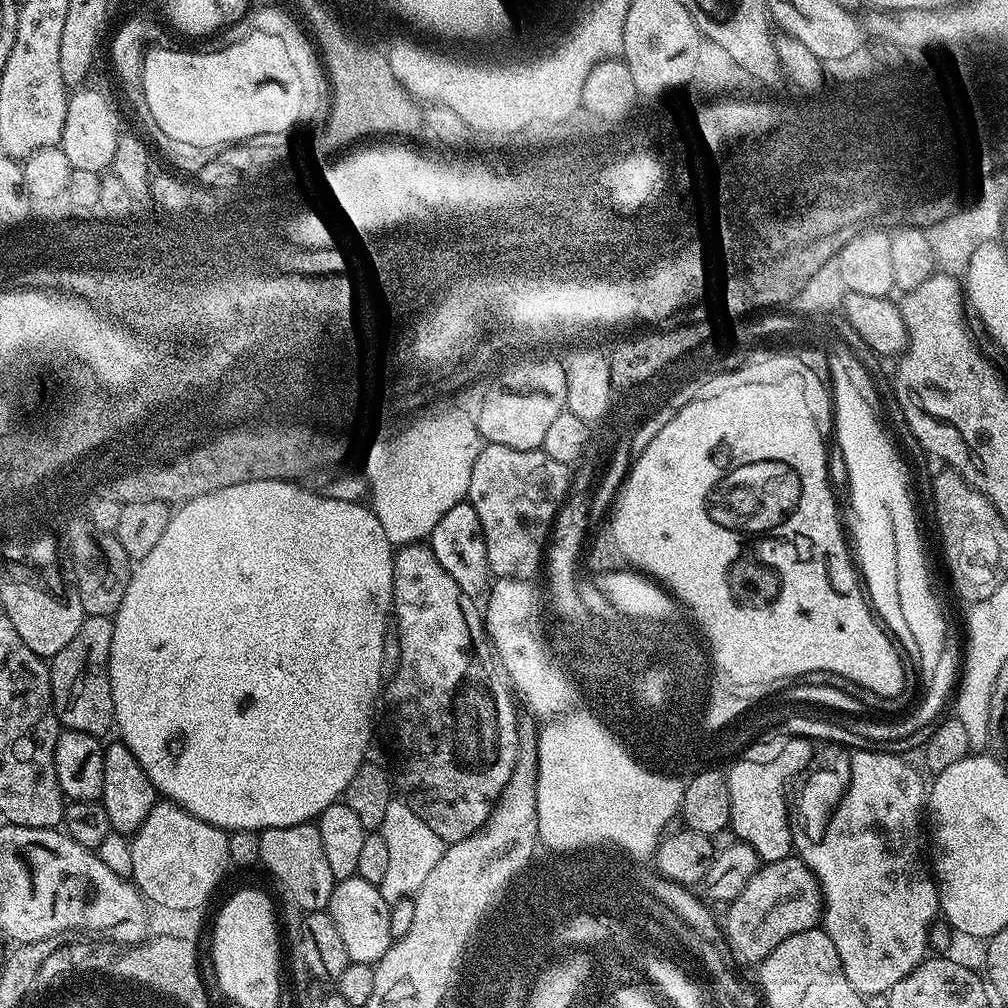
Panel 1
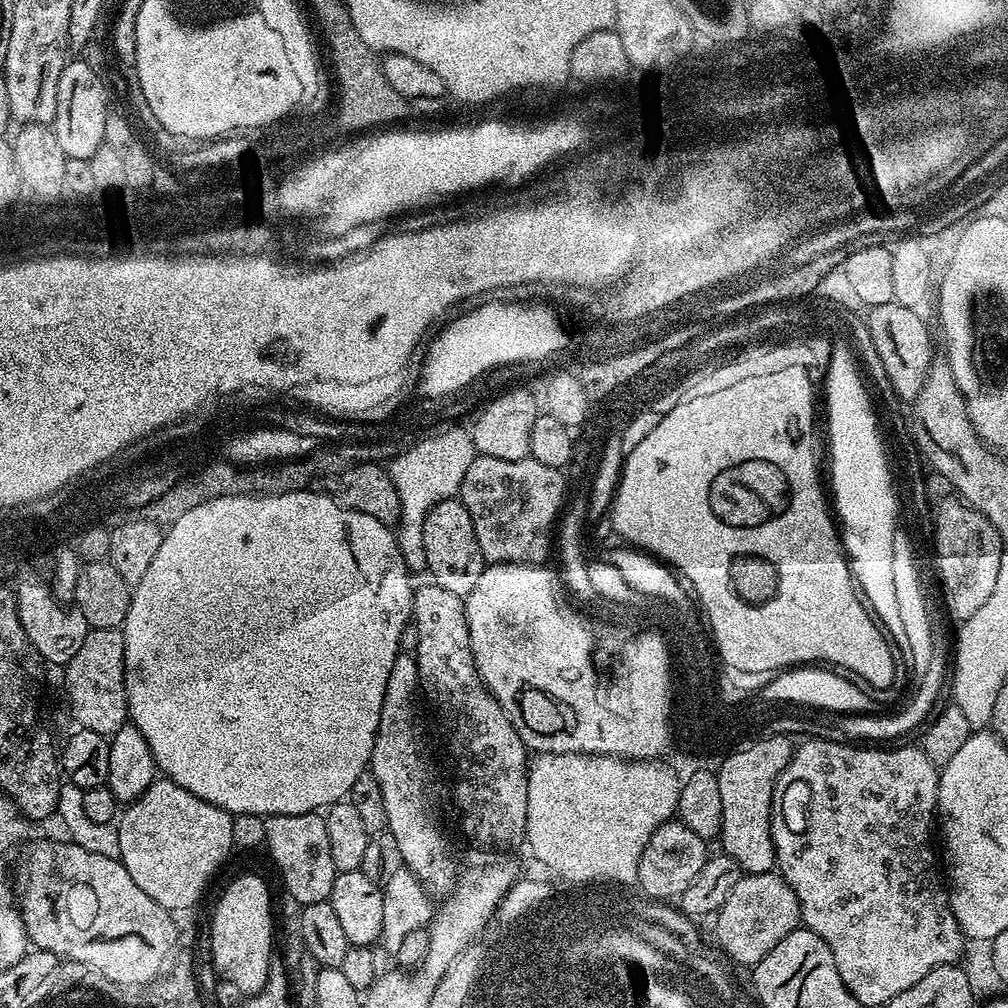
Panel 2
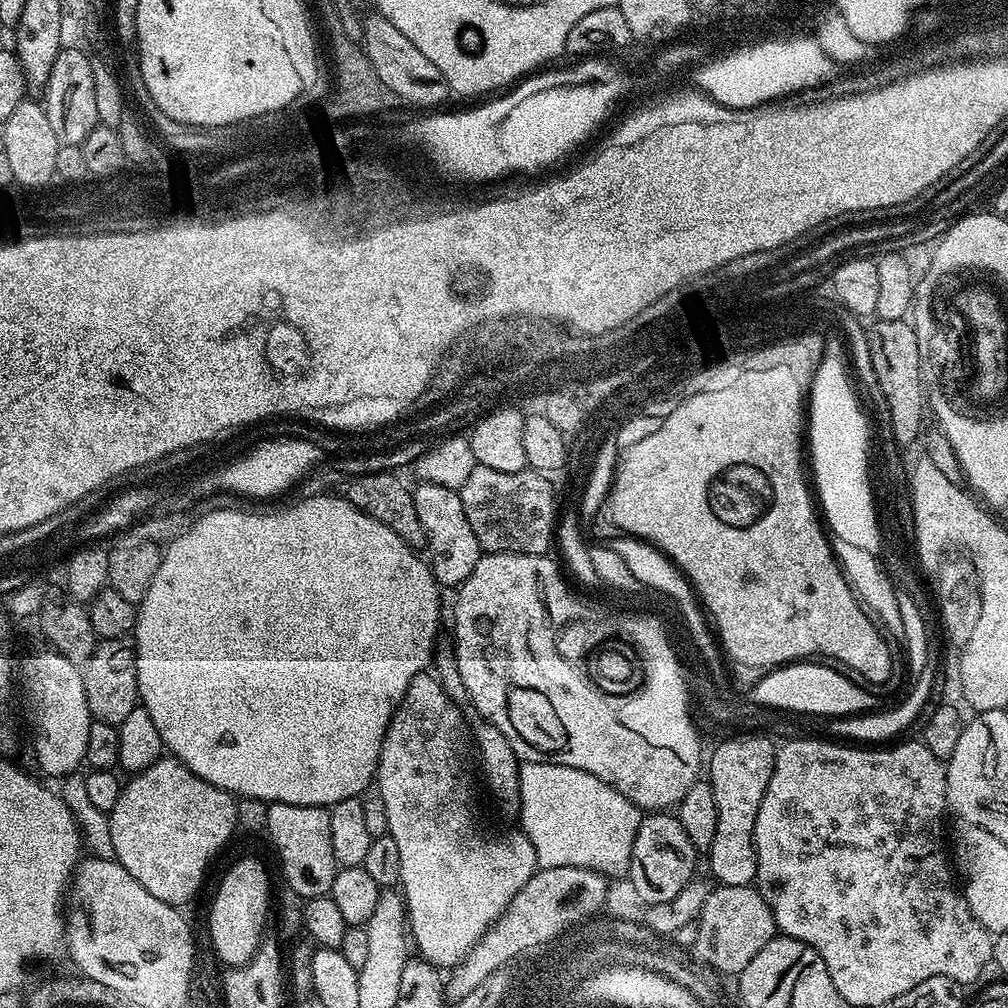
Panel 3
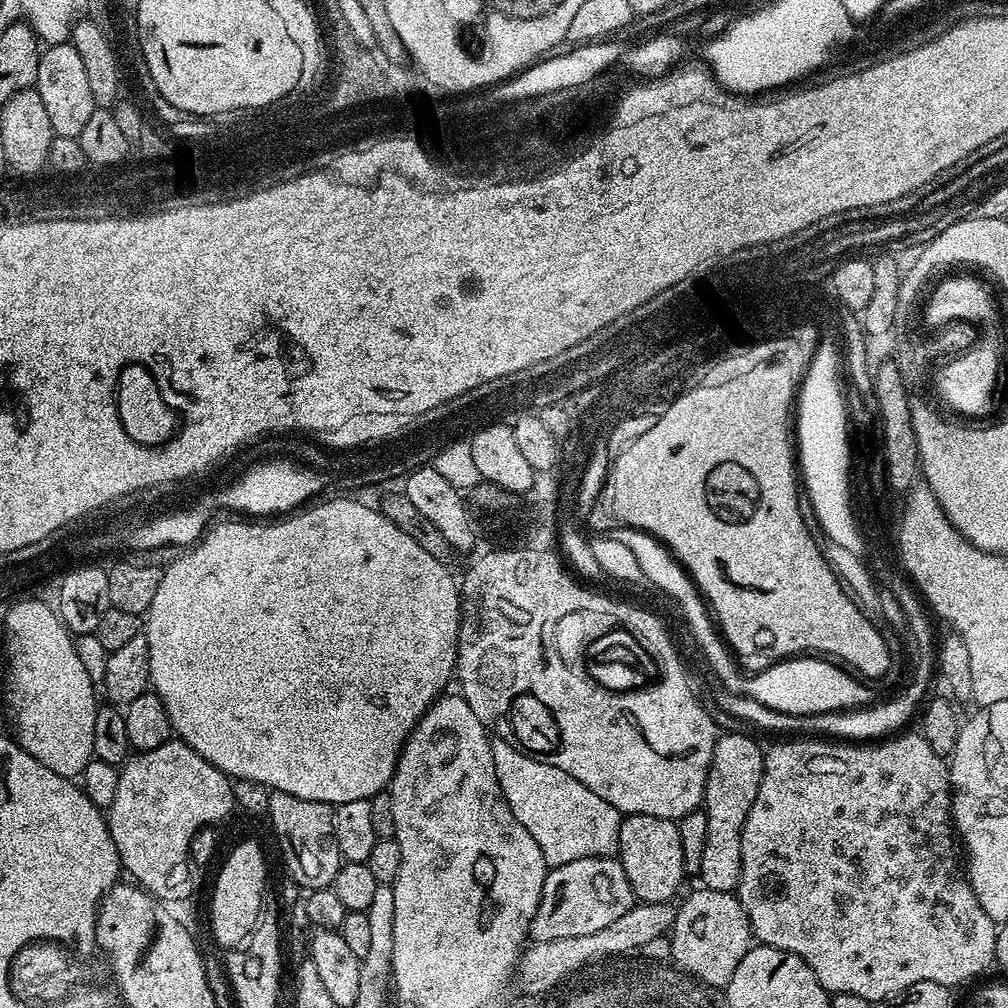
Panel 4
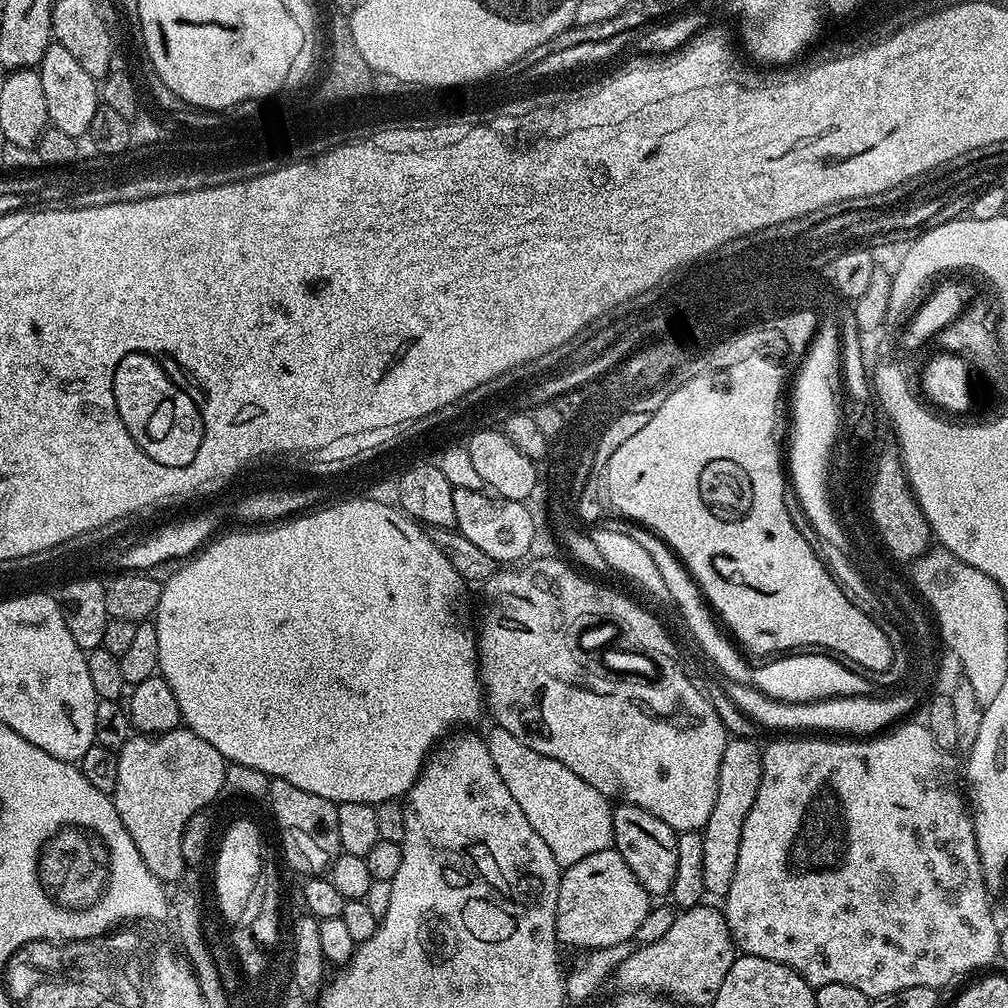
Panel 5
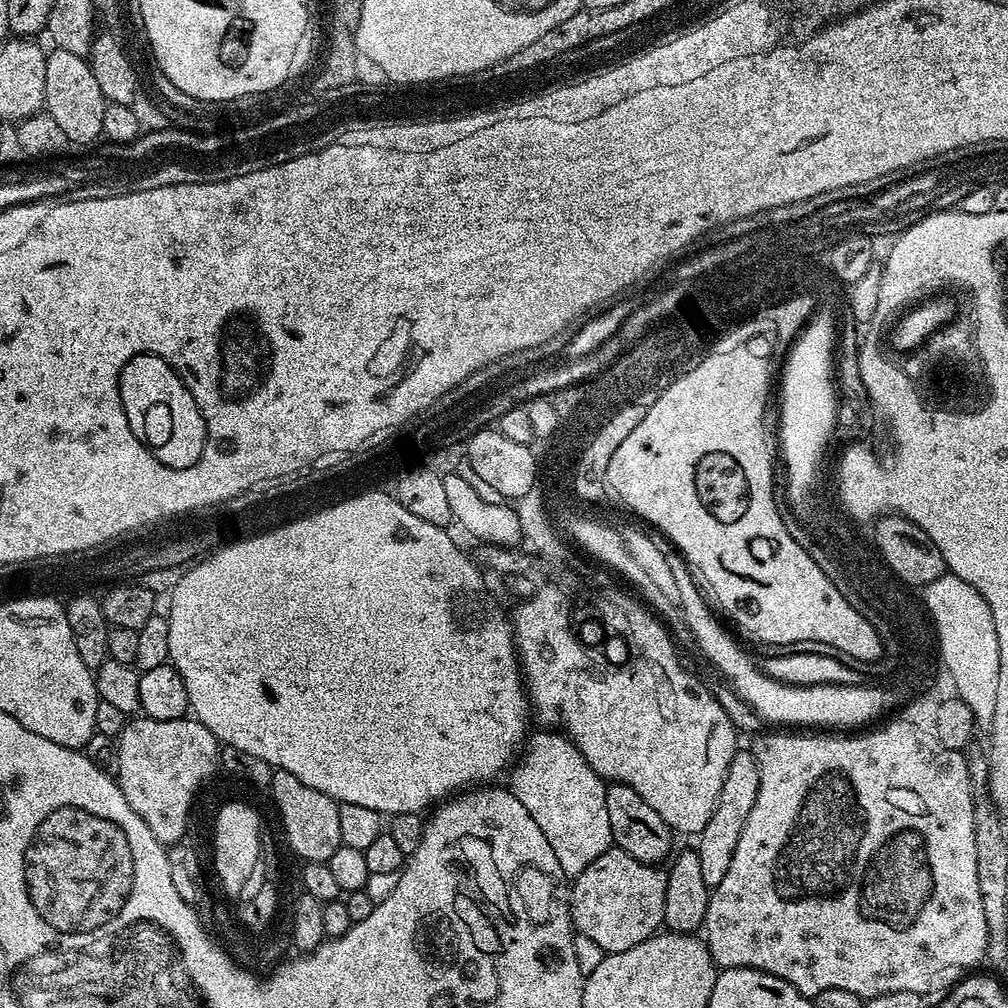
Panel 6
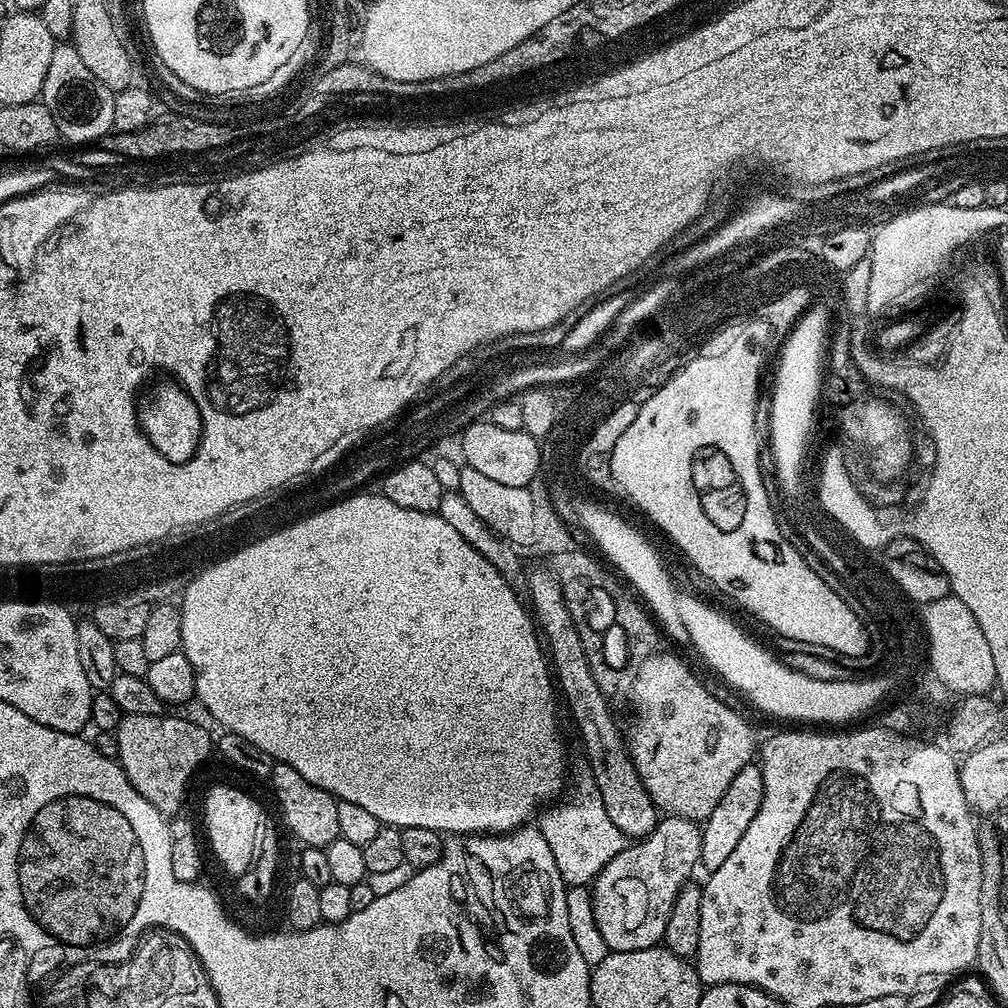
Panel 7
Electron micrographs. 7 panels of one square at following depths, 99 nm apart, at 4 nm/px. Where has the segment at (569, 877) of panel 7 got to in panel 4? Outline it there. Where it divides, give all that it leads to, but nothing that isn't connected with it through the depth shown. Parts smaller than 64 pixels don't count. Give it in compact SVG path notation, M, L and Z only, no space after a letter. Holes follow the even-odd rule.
M542 762L542 766L538 766L538 786L502 782L500 789L510 810L514 810L514 818L518 818L518 822L530 830L530 838L538 842L549 869L580 858L611 857L619 849L620 811L610 806L606 798L598 798L594 790L582 786L578 778L566 774L566 770Z

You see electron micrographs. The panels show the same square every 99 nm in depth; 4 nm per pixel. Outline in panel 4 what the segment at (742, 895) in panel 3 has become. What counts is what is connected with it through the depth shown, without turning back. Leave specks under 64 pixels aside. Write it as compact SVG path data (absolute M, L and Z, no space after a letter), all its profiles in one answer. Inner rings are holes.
M703 886L697 887L697 889L697 892L690 893L684 901L679 901L676 921L672 923L670 933L670 956L676 968L695 977L701 985L707 986L709 989L723 989L730 982L730 978L734 978L734 970L738 970L738 962L742 962L748 949L753 947L752 928L748 925L748 915L739 895L710 890Z

